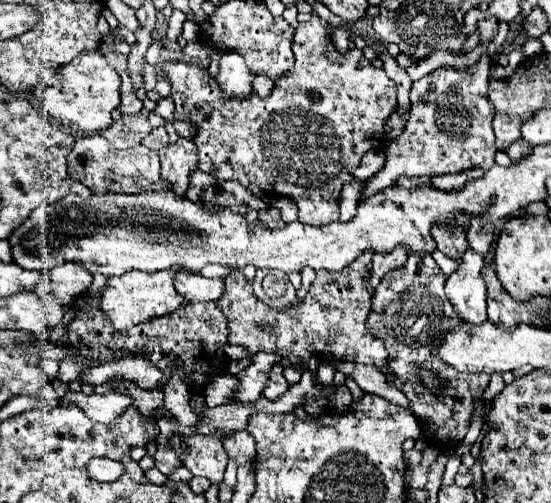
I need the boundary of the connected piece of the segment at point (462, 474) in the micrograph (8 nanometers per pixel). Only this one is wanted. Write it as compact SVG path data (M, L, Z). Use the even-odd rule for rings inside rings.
M463 464L459 467L455 477L455 484L459 487L469 487L473 483L473 474L471 469L468 469Z

